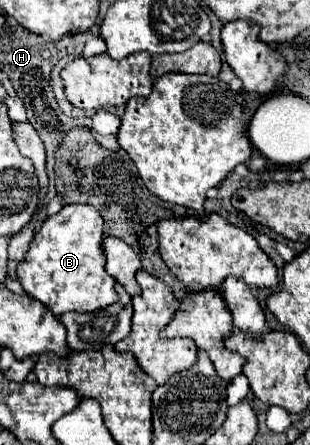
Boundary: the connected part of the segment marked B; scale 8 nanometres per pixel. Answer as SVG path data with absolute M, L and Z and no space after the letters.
M64 205L56 215L48 217L42 227L36 231L30 247L26 249L24 259L18 263L18 279L28 295L42 301L48 311L52 311L56 317L68 311L88 313L98 311L102 307L108 307L118 301L118 295L114 291L114 279L104 269L104 255L100 251L102 241L102 217L92 205Z

